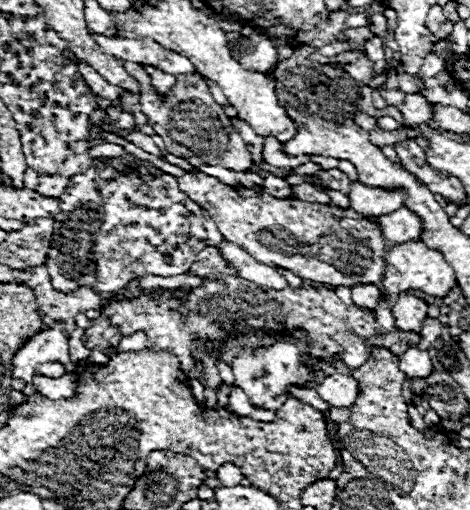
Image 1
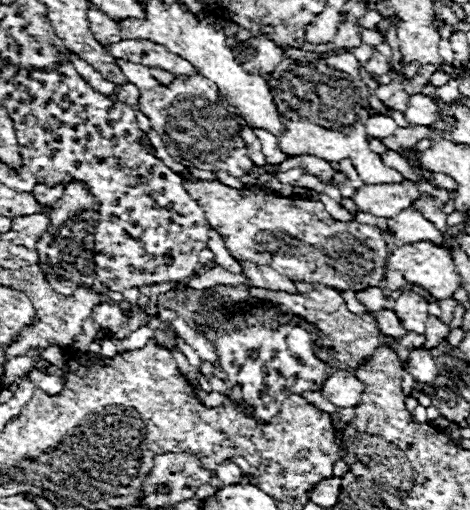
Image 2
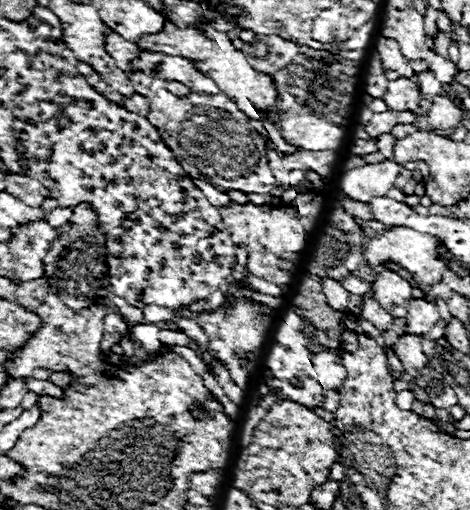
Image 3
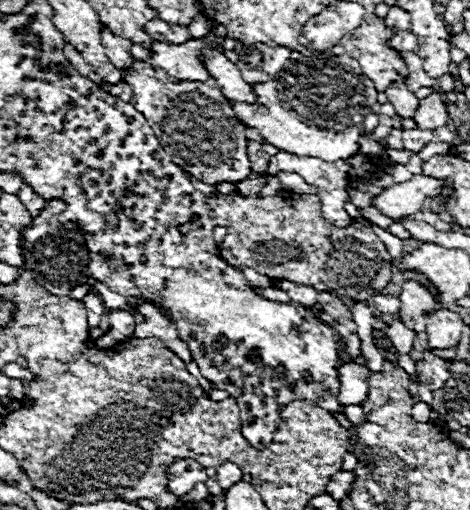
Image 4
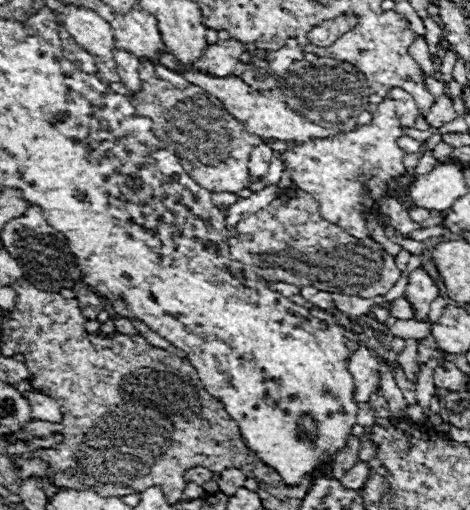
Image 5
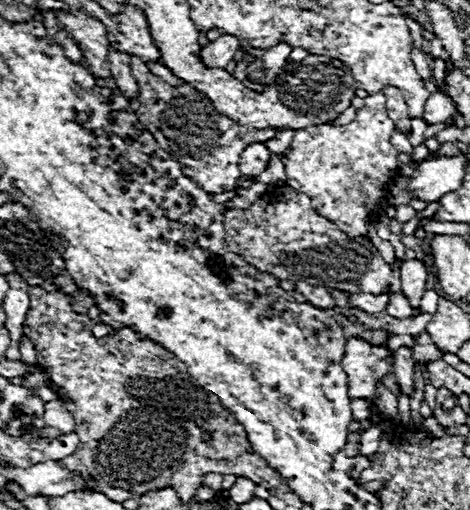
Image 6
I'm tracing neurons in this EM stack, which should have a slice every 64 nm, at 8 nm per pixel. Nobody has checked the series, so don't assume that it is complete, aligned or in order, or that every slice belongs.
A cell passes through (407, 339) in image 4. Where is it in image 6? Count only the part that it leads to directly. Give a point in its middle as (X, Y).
(403, 364)

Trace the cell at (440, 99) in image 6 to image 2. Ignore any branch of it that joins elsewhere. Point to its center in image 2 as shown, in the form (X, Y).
(422, 111)

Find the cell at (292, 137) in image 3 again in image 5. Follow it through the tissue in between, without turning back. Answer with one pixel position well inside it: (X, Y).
(265, 114)

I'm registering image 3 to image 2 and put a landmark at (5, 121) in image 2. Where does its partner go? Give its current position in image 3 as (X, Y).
(18, 134)

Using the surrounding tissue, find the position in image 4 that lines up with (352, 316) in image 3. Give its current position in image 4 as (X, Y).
(374, 332)

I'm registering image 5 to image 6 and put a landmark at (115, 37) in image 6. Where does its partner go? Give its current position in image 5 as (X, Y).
(125, 42)

